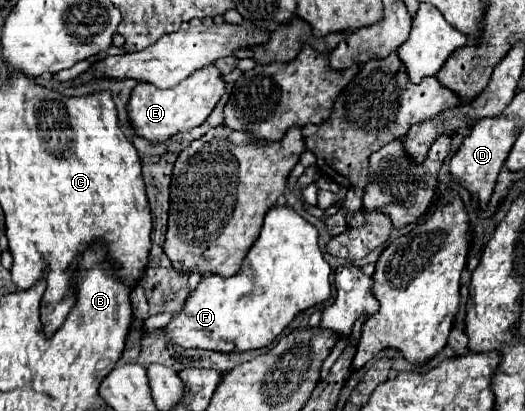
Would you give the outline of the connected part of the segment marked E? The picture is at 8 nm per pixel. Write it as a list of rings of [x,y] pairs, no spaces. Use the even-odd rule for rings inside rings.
[[[208,64],[206,68],[200,68],[194,74],[190,74],[184,82],[166,90],[150,82],[138,82],[128,102],[128,116],[138,136],[148,138],[150,142],[164,142],[166,138],[178,132],[186,132],[194,126],[200,126],[214,110],[216,102],[222,98],[224,92],[226,92],[224,76],[214,64]]]

